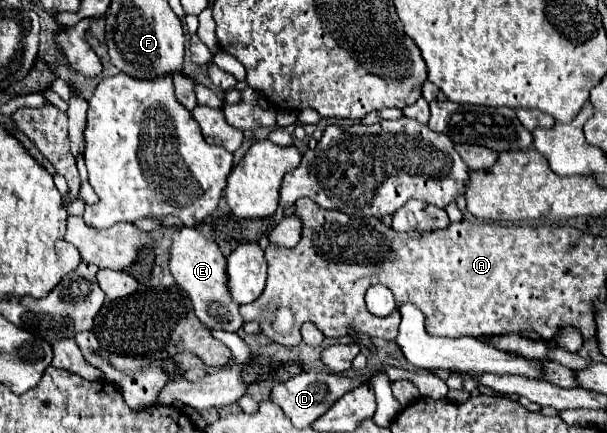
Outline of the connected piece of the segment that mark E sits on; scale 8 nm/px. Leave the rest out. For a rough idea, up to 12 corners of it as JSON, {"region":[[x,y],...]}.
{"region":[[192,227],[174,233],[170,271],[210,329],[236,333],[226,257]]}

